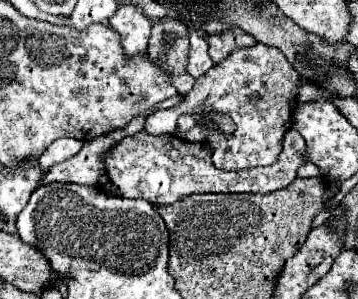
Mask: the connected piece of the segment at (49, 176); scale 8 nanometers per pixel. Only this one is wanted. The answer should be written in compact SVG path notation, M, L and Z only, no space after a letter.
M178 93L178 95L174 95L174 97L170 97L170 99L164 99L162 103L150 107L146 113L142 113L142 115L138 115L134 121L130 121L124 129L118 129L118 131L108 133L108 135L94 137L94 139L90 139L90 141L84 141L84 145L82 145L82 149L76 153L76 157L72 157L72 159L68 159L68 161L62 161L60 165L52 165L52 167L50 167L50 169L44 173L40 185L48 185L48 183L54 183L54 181L60 181L60 183L78 183L78 185L96 185L96 183L98 183L98 177L104 173L104 161L102 161L104 151L112 149L112 147L114 147L118 141L122 141L126 135L134 135L134 133L142 131L146 119L148 119L152 113L162 111L162 109L172 109L172 107L176 107L176 105L182 103L182 101L184 101L184 95Z

